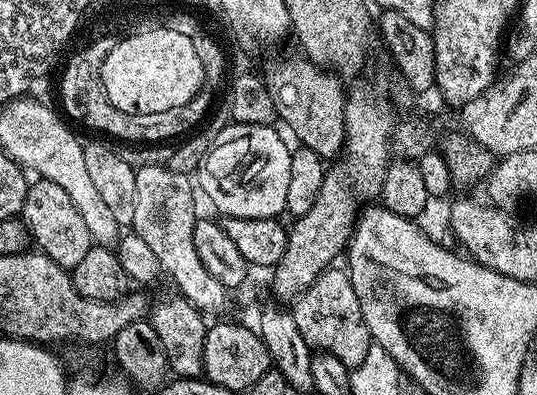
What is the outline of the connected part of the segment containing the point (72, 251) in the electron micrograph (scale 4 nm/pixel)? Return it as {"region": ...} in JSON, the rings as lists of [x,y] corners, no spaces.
{"region":[[[41,178],[32,180],[27,186],[20,216],[36,248],[67,270],[75,268],[93,245],[81,213],[73,205],[69,193],[55,181]]]}

